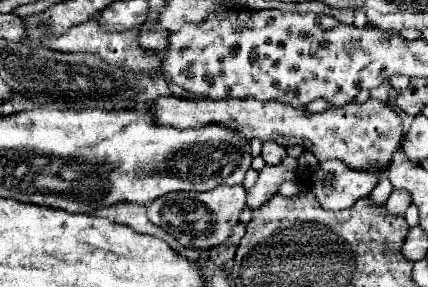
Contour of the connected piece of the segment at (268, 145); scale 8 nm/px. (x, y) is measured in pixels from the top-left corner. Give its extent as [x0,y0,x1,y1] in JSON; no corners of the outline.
[262,141,286,165]

